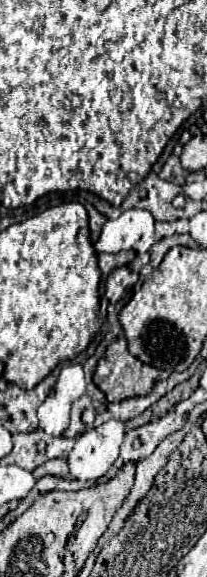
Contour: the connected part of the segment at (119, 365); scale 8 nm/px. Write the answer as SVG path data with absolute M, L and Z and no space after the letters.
M117 338L109 344L105 356L97 362L93 382L105 392L109 402L121 402L133 396L145 396L151 392L159 378L159 370L143 364L129 354L127 340Z

